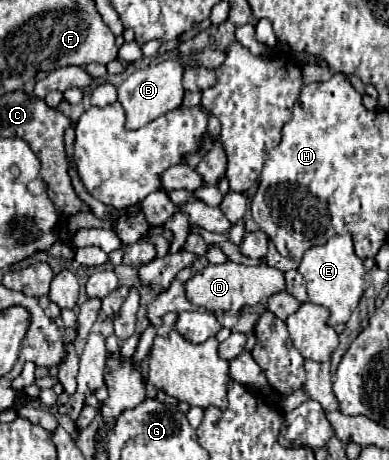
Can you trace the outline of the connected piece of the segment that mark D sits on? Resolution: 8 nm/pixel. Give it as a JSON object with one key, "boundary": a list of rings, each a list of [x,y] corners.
{"boundary":[[[227,260],[225,264],[209,264],[195,276],[191,276],[185,284],[185,296],[189,302],[195,306],[203,306],[209,312],[239,312],[243,306],[257,306],[265,302],[269,296],[275,292],[285,290],[285,278],[283,272],[277,268],[271,268],[267,264],[257,264],[257,266],[245,266],[245,264],[235,264]]]}

